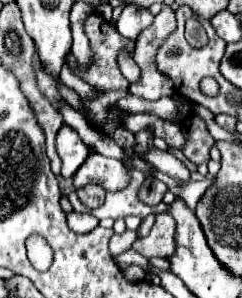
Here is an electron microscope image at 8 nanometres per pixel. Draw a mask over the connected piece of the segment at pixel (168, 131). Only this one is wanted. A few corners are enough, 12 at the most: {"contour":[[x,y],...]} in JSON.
{"contour":[[154,125],[154,135],[174,149],[184,145],[180,125]]}

